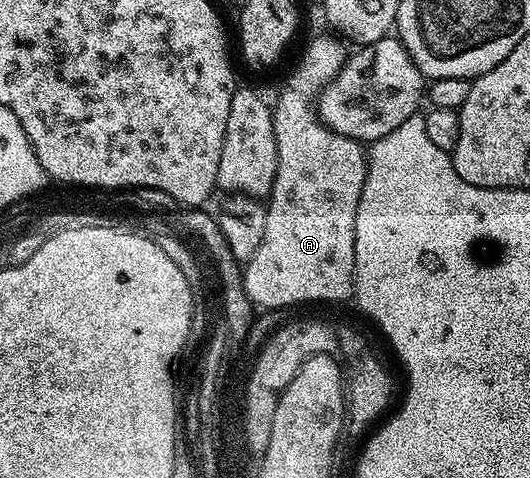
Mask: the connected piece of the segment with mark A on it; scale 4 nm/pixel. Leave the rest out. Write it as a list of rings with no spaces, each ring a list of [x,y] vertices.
[[[333,34],[322,35],[319,39],[314,39],[306,47],[306,52],[302,55],[302,60],[294,67],[294,72],[286,79],[286,84],[282,87],[282,92],[278,95],[278,100],[273,100],[272,110],[274,113],[274,136],[276,137],[276,177],[268,196],[268,206],[266,208],[266,220],[264,221],[264,241],[260,241],[260,249],[245,264],[244,280],[247,297],[255,308],[258,307],[294,307],[297,303],[342,303],[348,300],[354,293],[354,250],[356,249],[356,209],[360,205],[360,193],[364,189],[366,180],[366,161],[368,151],[359,140],[352,137],[344,137],[336,133],[331,127],[325,127],[318,117],[318,95],[322,92],[327,83],[331,83],[340,73],[348,58],[348,51],[345,51],[343,40]]]

